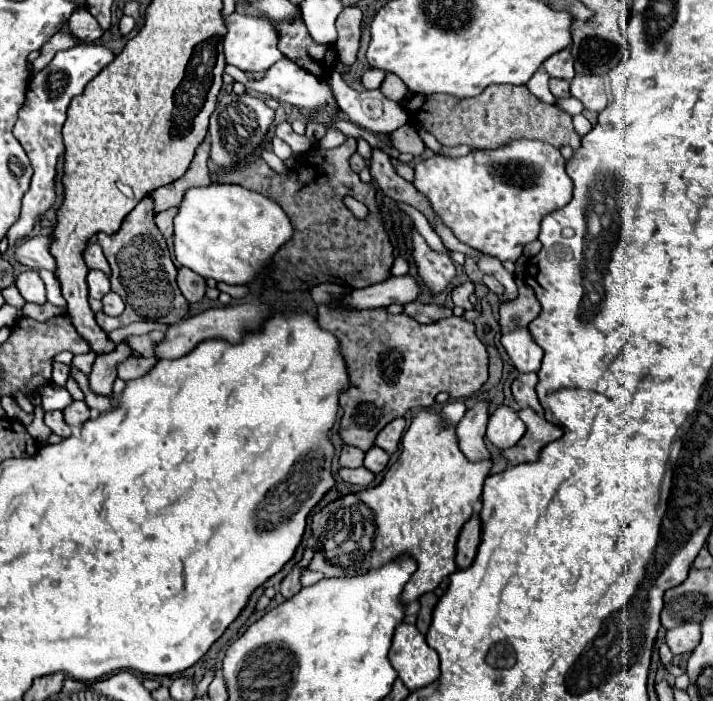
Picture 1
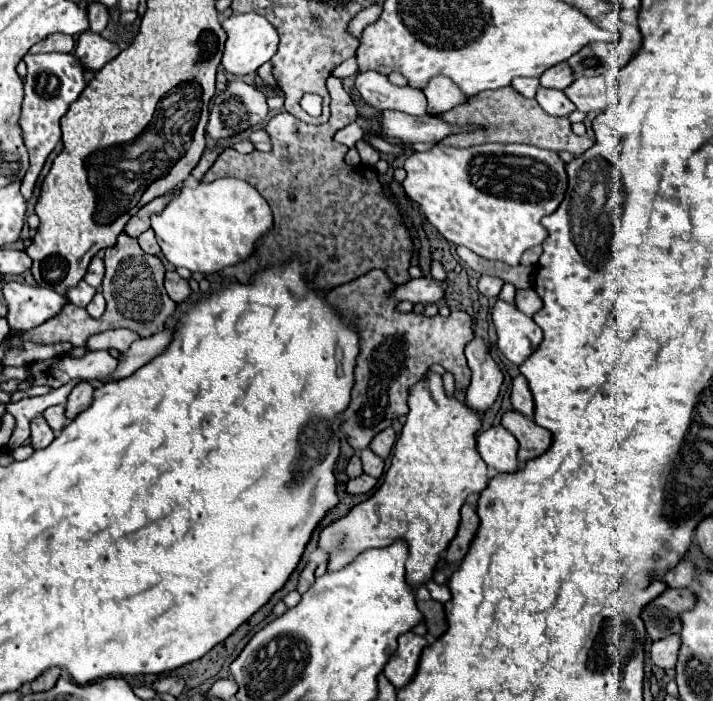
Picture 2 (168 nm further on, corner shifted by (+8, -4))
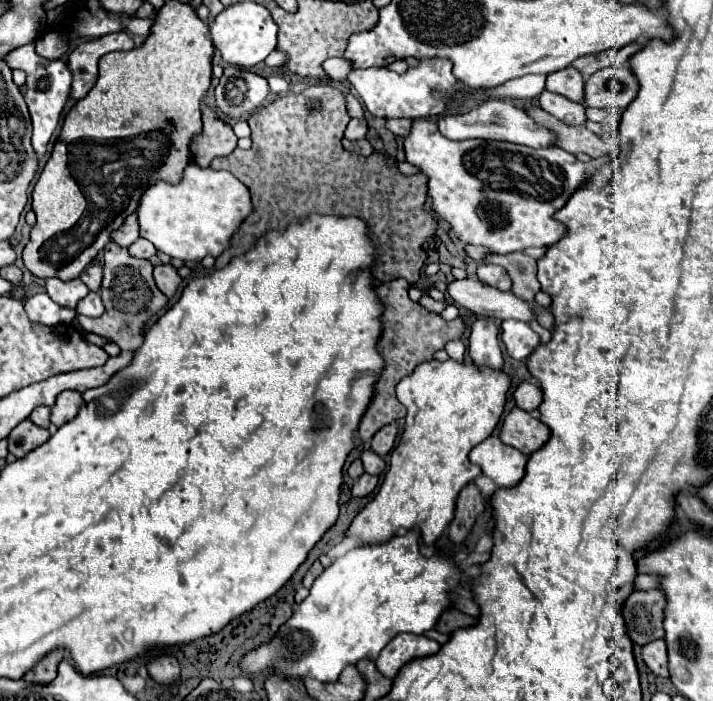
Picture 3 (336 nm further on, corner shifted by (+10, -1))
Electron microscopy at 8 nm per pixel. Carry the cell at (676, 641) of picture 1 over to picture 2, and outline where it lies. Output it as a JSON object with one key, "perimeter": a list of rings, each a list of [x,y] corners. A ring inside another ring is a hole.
{"perimeter":[[[671,634],[663,640],[653,642],[651,648],[651,660],[653,664],[661,666],[661,668],[675,668],[677,656],[679,656],[679,648],[681,648],[681,638],[677,634]]]}

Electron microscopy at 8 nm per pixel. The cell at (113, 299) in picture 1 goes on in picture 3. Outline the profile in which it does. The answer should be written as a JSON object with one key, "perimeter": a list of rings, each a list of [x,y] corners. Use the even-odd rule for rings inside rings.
{"perimeter":[[[89,293],[79,305],[77,305],[77,315],[87,315],[87,317],[101,317],[105,307],[101,303],[101,295],[99,293]]]}

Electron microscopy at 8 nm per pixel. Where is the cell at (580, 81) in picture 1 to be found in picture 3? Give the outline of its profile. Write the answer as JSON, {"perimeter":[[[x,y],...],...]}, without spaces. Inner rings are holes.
{"perimeter":[[[609,67],[585,81],[585,105],[623,111],[639,93],[639,81],[629,67]]]}

